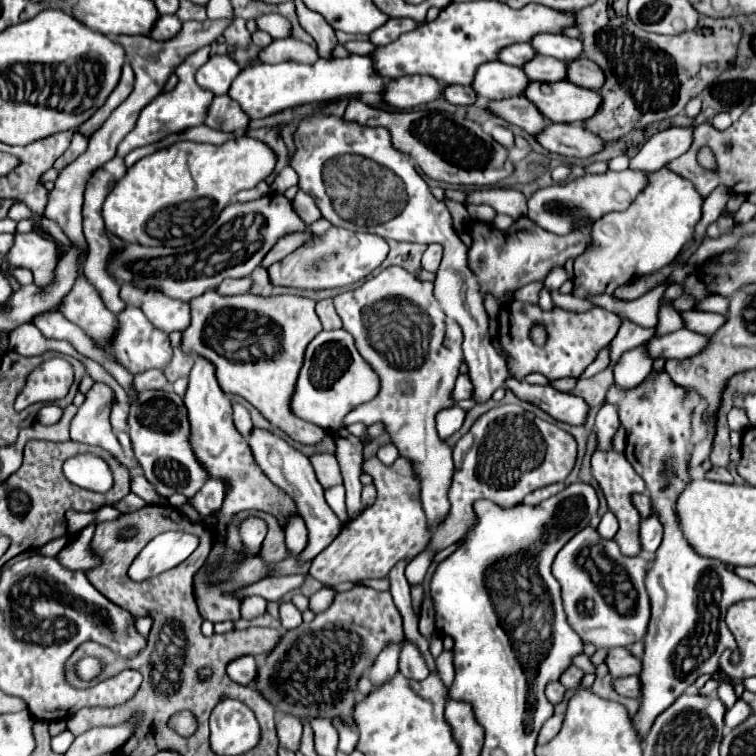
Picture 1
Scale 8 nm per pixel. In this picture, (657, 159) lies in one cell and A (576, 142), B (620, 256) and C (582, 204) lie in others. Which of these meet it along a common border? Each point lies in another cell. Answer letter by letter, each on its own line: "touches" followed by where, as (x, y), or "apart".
A: apart
B: touches (658, 170)
C: touches (637, 170)

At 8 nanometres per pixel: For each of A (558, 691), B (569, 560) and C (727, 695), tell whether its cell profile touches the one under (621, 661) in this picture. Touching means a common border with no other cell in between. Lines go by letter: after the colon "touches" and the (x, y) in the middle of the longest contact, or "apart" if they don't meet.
A: apart
B: touches (618, 646)
C: apart

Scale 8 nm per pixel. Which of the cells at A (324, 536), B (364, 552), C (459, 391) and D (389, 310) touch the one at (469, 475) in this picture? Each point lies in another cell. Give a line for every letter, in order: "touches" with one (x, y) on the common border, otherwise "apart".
A: apart
B: touches (430, 538)
C: apart
D: touches (448, 490)

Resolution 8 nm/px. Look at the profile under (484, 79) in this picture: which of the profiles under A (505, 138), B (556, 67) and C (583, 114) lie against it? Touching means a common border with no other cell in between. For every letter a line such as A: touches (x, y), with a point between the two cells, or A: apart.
A: apart
B: touches (526, 74)
C: touches (526, 88)

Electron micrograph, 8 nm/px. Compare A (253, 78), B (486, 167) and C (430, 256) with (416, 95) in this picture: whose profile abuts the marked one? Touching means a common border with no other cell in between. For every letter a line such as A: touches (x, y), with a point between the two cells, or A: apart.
A: touches (386, 88)
B: touches (407, 109)
C: apart

